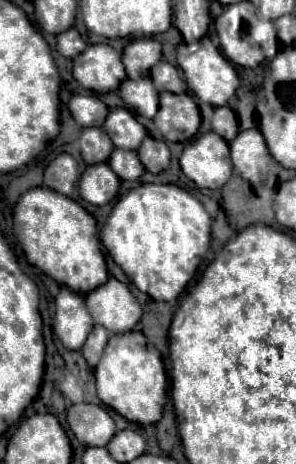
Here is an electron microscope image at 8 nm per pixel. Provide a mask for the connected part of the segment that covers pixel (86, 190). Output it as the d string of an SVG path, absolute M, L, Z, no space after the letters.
M98 163L88 167L78 183L80 197L92 205L106 205L110 203L120 187L120 179L106 163Z

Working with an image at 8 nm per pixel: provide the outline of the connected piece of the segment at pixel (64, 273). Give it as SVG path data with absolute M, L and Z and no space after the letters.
M34 187L34 189L26 191L14 207L14 229L12 231L14 231L22 251L26 253L26 259L34 267L38 267L42 273L50 275L54 281L58 281L60 285L66 285L74 293L86 295L92 289L104 285L104 281L108 281L108 269L106 269L106 261L104 261L104 253L102 253L102 243L98 239L96 219L80 203L72 201L70 197L52 193L52 189L48 189L48 187Z

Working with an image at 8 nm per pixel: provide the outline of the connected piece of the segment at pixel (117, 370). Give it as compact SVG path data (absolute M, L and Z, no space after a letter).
M140 331L110 337L100 365L96 367L96 387L100 401L106 407L118 411L128 421L150 425L162 419L166 403L166 373L160 353L148 345L146 337Z

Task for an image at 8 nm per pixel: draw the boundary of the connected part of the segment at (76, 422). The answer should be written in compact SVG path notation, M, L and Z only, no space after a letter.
M72 405L68 409L68 425L76 439L88 447L106 447L116 433L116 423L100 405Z

